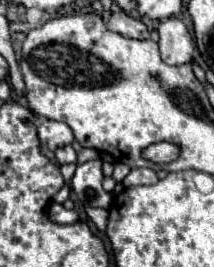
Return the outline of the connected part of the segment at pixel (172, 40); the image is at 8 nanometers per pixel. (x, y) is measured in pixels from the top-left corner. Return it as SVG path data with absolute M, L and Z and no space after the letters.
M168 18L160 22L160 56L170 66L180 66L186 62L192 62L194 52L194 40L192 34L188 34L186 24L180 18Z

